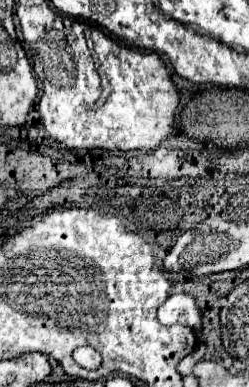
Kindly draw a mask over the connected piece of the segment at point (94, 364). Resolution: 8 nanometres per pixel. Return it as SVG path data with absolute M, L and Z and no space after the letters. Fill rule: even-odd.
M89 346L78 347L78 357L76 361L79 366L88 370L96 370L101 366L102 357L95 349Z

